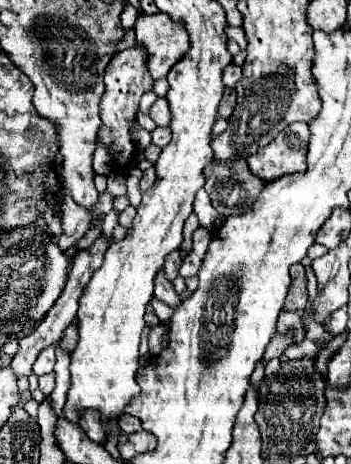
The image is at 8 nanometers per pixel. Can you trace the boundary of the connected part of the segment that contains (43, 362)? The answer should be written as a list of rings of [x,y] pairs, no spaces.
[[[47,346],[35,360],[33,364],[33,374],[41,376],[41,374],[47,374],[47,372],[53,372],[53,366],[55,366],[55,348],[53,346]]]

